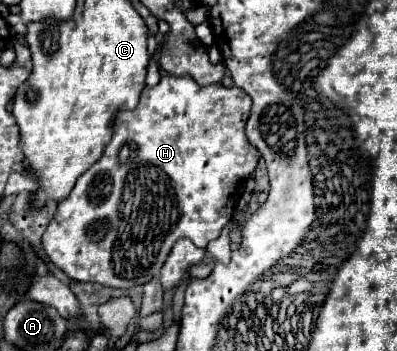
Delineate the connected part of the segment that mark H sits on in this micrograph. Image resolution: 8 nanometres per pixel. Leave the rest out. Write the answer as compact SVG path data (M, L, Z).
M163 75L159 85L145 87L143 93L141 93L139 105L133 111L117 113L117 117L113 121L113 137L107 143L107 147L103 151L103 157L97 163L93 163L77 179L77 183L75 183L73 191L69 193L69 197L65 197L59 203L55 217L47 225L47 231L43 233L43 249L49 257L49 261L73 281L99 283L99 285L105 285L105 287L119 287L119 289L131 289L131 287L137 287L137 285L145 285L155 275L159 275L159 269L163 267L163 263L165 263L165 259L167 259L167 255L169 255L169 251L171 251L171 247L175 245L177 239L189 237L197 247L205 249L207 243L211 239L217 239L221 235L221 229L231 221L239 189L247 181L251 171L257 167L257 161L261 157L259 151L247 141L247 135L245 135L245 123L249 119L249 111L251 111L249 95L245 95L245 91L241 91L235 85L225 87L223 83L213 83L213 85L203 87L189 75L179 75L179 77L177 75Z

